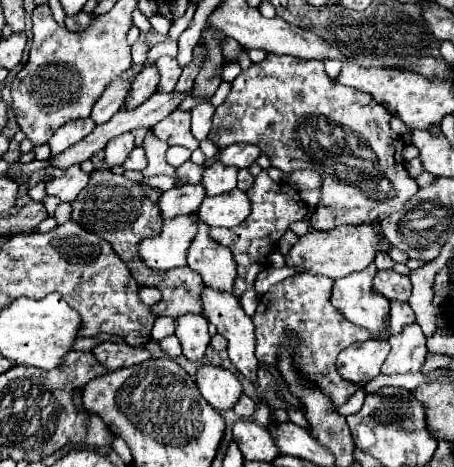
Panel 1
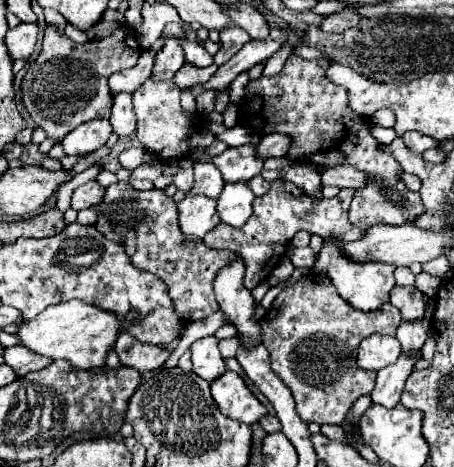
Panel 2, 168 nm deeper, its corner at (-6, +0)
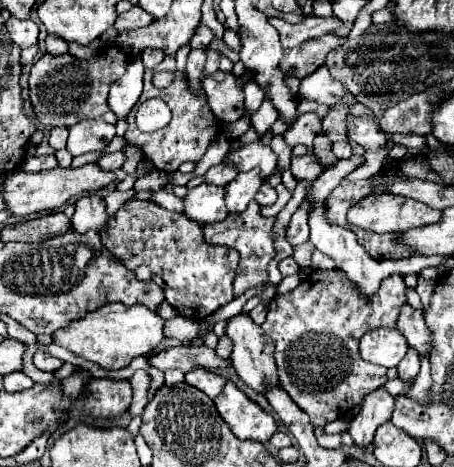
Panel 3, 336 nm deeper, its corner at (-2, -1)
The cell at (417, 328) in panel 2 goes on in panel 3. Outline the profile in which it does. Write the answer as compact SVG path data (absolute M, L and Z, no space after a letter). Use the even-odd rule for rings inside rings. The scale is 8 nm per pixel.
M410 348L410 352L404 356L404 360L396 366L398 370L398 378L404 382L414 382L416 374L420 372L420 358L416 354L416 350Z

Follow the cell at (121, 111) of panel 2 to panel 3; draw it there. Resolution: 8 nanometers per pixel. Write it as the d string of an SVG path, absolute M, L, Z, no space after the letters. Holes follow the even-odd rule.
M136 56L130 60L126 74L112 84L108 104L118 118L126 118L132 106L138 102L142 94L142 76L144 76L144 64L140 56Z

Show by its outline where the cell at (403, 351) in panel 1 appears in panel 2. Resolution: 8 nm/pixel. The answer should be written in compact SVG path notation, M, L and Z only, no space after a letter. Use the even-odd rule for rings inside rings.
M400 353L400 359L394 365L388 365L384 369L378 371L378 379L376 379L376 387L370 393L374 403L380 403L388 409L392 409L402 395L404 383L408 379L408 375L414 371L416 361L422 359L422 355L408 355L408 353Z

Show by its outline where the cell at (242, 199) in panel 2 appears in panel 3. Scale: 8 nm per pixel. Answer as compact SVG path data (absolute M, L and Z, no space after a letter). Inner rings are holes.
M254 168L250 172L240 172L228 186L226 186L226 204L230 212L240 212L248 206L250 200L258 194L260 186L264 184L264 176L260 176L260 170Z

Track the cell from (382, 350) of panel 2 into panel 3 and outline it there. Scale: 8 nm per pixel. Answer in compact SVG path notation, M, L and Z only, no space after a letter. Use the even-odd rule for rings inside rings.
M376 328L360 338L360 356L384 368L396 368L406 352L408 342L398 330Z

